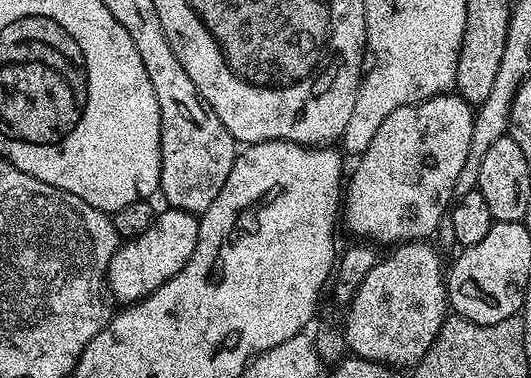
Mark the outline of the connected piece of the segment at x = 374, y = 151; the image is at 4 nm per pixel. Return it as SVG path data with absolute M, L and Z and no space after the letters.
M448 93L445 95L435 95L424 102L417 103L413 106L403 106L401 109L394 110L385 121L381 123L377 132L373 135L368 149L363 151L358 158L358 163L352 177L347 181L345 189L345 204L343 207L343 219L346 219L348 227L357 235L358 238L368 239L372 242L387 243L386 245L398 245L402 242L416 242L428 238L438 230L439 224L448 214L453 200L456 198L455 186L457 185L457 176L461 174L461 168L465 165L465 157L469 157L469 141L473 137L473 114L472 104L467 103L458 93Z

